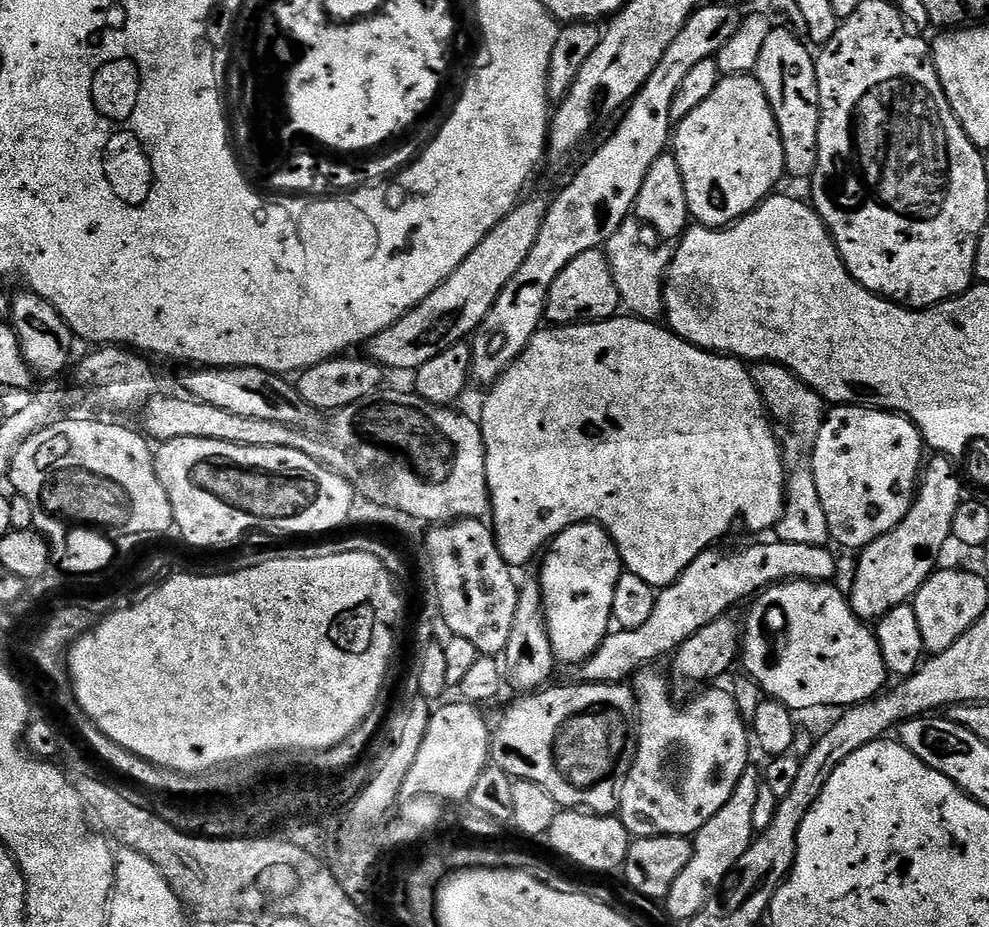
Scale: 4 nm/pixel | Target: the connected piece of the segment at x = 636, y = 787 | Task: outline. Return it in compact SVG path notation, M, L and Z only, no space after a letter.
M641 670L634 677L638 717L636 757L628 777L624 779L624 785L620 787L618 819L624 823L628 833L636 838L649 835L650 830L655 830L661 836L692 838L699 828L710 822L714 814L718 814L718 810L722 810L722 806L726 806L726 802L730 802L738 786L738 778L742 778L744 771L749 768L750 728L740 717L731 691L724 689L723 692L716 688L720 686L709 687L693 695L680 712L679 706L666 693L656 692L656 676L648 671L652 670Z

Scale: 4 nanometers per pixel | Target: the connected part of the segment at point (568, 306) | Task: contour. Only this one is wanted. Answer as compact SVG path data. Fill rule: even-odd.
M595 248L586 254L578 254L554 278L548 291L548 307L546 320L549 325L586 324L593 320L611 320L621 311L622 305L618 286L614 286L614 274L610 270L610 262L601 249Z

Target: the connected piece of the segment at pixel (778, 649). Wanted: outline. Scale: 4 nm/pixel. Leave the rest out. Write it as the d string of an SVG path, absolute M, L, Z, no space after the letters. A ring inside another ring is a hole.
M808 580L773 584L751 601L752 609L742 620L743 671L758 682L765 697L777 700L796 714L807 708L847 710L853 704L864 704L881 695L890 680L875 631L854 614L849 597L845 593L843 596L836 586L832 582L812 584Z

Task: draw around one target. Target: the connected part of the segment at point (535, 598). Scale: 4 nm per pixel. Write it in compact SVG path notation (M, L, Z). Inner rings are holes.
M539 583L523 585L518 598L518 610L514 610L514 626L510 626L510 638L502 653L502 667L507 683L517 688L517 693L528 694L540 690L549 683L552 671L558 668L554 650L550 646L548 627L544 621L544 599Z

